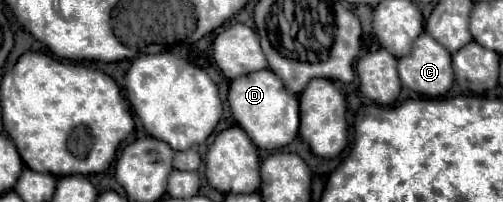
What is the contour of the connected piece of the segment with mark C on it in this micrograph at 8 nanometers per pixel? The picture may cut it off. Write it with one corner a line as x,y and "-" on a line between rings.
423,33
411,55
399,59
399,77
403,87
433,99
443,97
453,85
451,53
429,33

